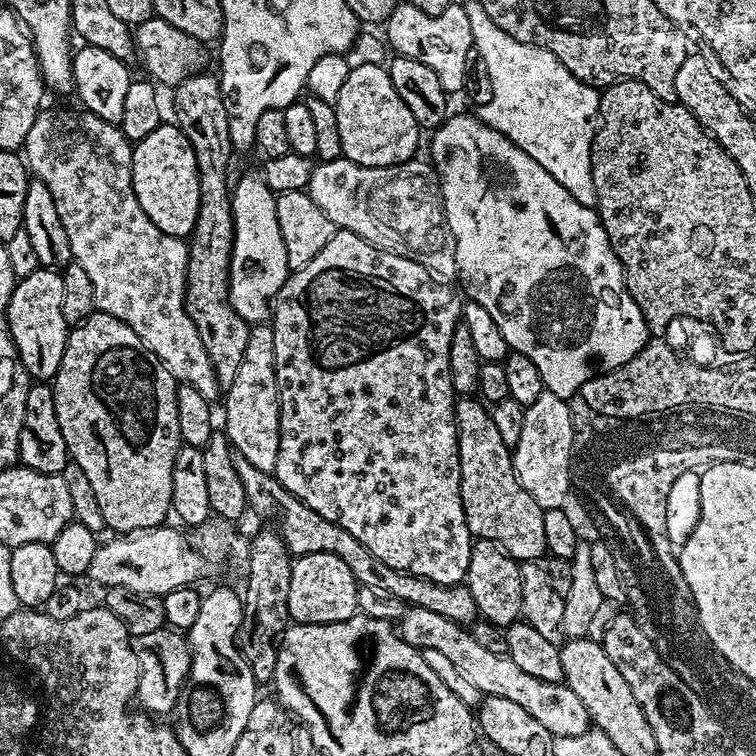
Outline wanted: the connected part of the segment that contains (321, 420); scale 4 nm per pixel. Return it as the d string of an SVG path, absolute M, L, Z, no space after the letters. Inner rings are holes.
M343 230L333 231L330 242L326 242L326 246L322 246L322 251L318 253L318 258L314 258L314 262L310 262L302 270L292 272L289 275L288 280L282 286L282 290L276 296L274 307L270 313L270 327L274 334L274 370L276 371L276 385L280 395L280 441L278 442L278 462L276 463L274 475L277 482L287 492L294 494L294 498L298 498L303 504L310 506L310 510L314 510L314 514L322 514L322 518L326 518L330 522L342 526L342 530L347 530L350 534L354 534L354 538L358 538L358 542L362 542L362 546L366 546L366 550L370 550L370 554L374 554L374 558L386 562L386 566L390 566L399 572L404 572L408 576L421 576L435 584L462 584L465 583L468 574L474 537L466 526L466 514L462 510L458 430L456 429L456 401L458 394L450 382L450 346L452 345L456 325L461 323L462 320L462 300L459 300L448 288L451 287L445 286L441 281L436 280L418 262L414 262L405 256L390 254L381 248L375 248L370 242L358 238L358 234Z

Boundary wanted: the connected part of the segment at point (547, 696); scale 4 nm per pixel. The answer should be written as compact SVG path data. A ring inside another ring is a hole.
M409 607L398 621L398 631L410 646L418 649L429 647L446 654L457 670L484 696L510 698L510 702L522 706L522 710L528 711L537 722L542 722L542 726L546 726L553 736L573 736L588 731L590 721L586 706L582 706L582 698L578 698L578 694L574 694L567 684L542 682L542 678L525 674L508 655L492 654L475 641L467 627L455 624L450 618L434 614L434 610Z

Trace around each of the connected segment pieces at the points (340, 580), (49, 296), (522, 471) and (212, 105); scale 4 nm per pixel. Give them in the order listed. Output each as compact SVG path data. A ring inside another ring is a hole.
M306 554L293 559L290 570L288 615L298 624L329 624L348 620L358 612L358 585L350 566L334 554Z
M40 267L34 270L34 274L26 274L17 279L16 288L12 291L8 303L8 329L20 355L22 366L28 371L29 377L36 382L51 381L62 362L62 354L66 350L70 331L66 318L62 318L62 278L59 271Z
M545 390L538 394L538 402L527 405L522 418L522 438L512 449L512 465L521 486L538 502L540 508L564 508L564 499L573 487L567 472L570 424L574 414L568 409L565 397Z
M208 75L186 77L182 83L175 85L176 97L172 100L176 107L174 123L182 130L182 134L186 134L190 146L194 146L194 158L198 162L200 179L200 209L188 244L184 305L198 330L198 338L202 338L202 346L206 346L206 354L210 354L210 362L214 366L214 374L221 389L227 390L238 375L238 366L242 366L242 354L246 354L246 338L250 326L228 303L228 267L232 261L232 198L230 180L228 184L228 163L234 157L234 146L230 142L228 105L220 96L220 81L215 75Z

